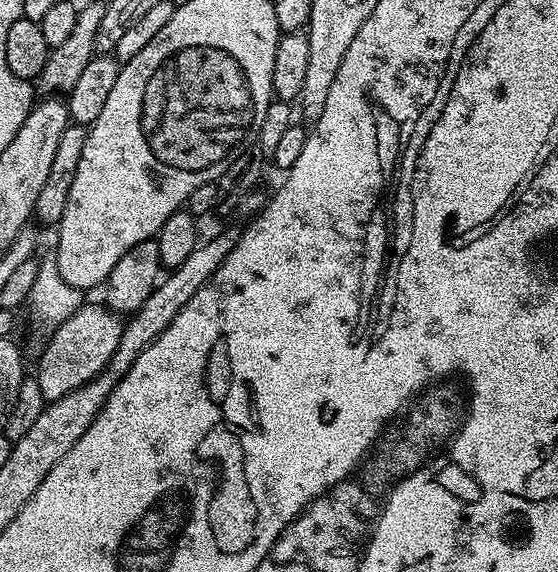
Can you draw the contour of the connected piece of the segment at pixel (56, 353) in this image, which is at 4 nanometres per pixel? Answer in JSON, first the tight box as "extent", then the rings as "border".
{"extent":[36,304,123,403],"border":[[[83,304],[68,316],[68,320],[64,320],[64,324],[54,327],[38,358],[36,371],[40,392],[44,392],[47,403],[68,396],[68,392],[88,384],[106,369],[108,360],[112,360],[112,352],[116,352],[116,344],[120,344],[123,325],[123,319],[105,305]]]}

